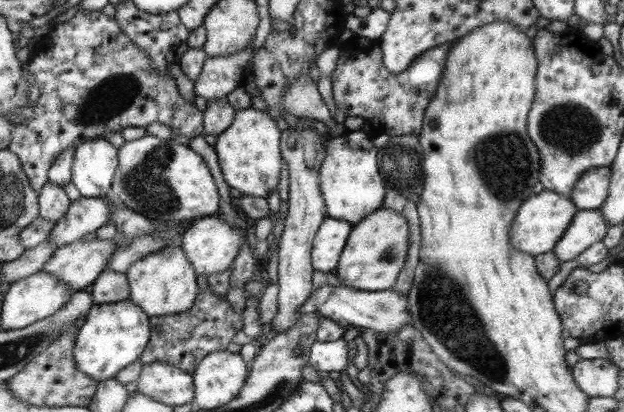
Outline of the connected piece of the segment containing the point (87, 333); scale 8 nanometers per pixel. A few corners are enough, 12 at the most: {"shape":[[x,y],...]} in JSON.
{"shape":[[130,299],[94,304],[72,351],[95,382],[118,377],[150,343]]}

